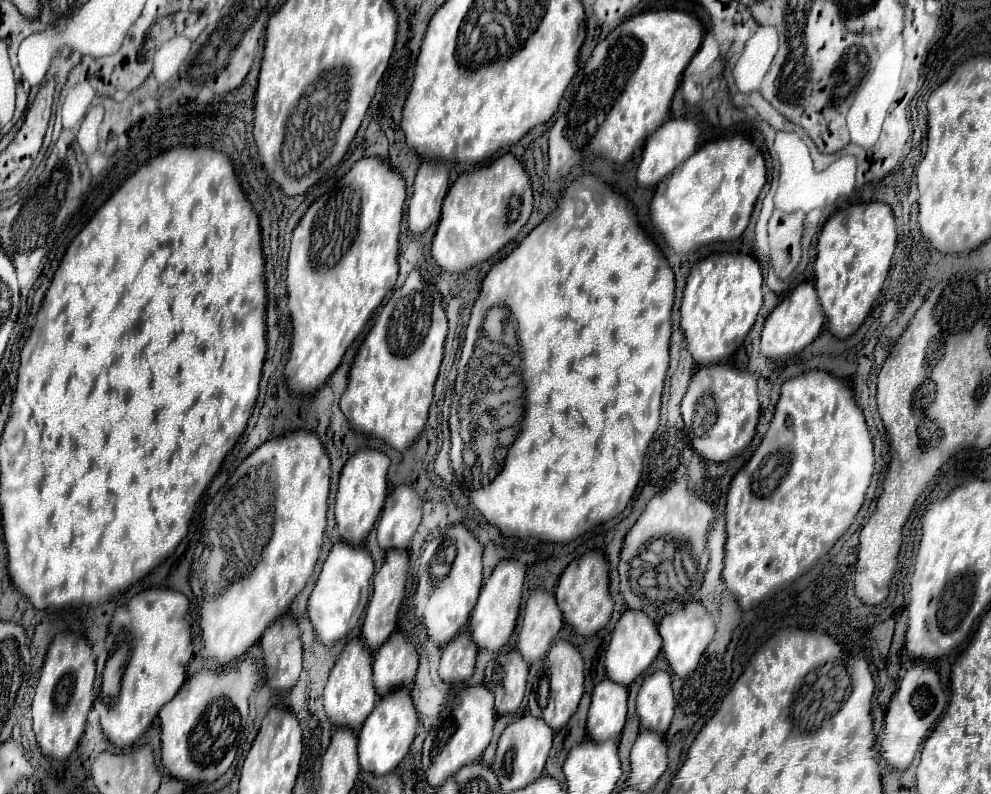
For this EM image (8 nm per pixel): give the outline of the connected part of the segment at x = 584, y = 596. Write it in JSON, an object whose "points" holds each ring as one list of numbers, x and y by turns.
{"points":[[587,552,577,558,563,570,557,590,555,590,557,604,565,616,565,622,581,636,593,636,601,628,605,628,611,620,613,612,613,598,609,594,609,564,603,552]]}

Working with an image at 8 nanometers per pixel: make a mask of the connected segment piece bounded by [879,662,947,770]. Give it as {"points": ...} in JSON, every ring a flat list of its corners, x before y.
{"points":[[917,662,915,666,911,666,899,684,899,690,889,702,887,716,885,716,885,732,879,744,881,756,889,762,891,768,905,770,911,764,911,760,915,758,915,752,929,736,931,728,943,714,945,706,947,706,947,696,941,690,937,672,923,662]]}

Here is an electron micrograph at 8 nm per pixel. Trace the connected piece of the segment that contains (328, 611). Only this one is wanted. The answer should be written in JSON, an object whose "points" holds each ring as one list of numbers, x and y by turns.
{"points":[[335,542,331,546,309,598,309,618,319,642,333,644,345,638,357,626,359,614,363,612,369,596,369,582,373,572,375,564,365,546,351,546,349,542]]}

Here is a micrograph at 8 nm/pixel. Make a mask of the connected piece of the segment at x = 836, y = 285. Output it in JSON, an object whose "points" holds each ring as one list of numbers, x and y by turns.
{"points":[[883,202,851,204,825,222,817,242,815,288,833,336,849,338,863,324,887,278,895,242,893,212]]}

